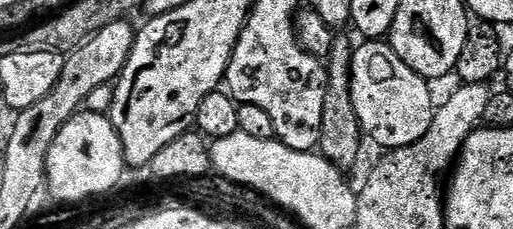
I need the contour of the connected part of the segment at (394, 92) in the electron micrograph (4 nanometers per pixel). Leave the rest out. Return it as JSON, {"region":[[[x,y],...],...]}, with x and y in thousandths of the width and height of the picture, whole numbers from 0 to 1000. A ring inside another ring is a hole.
{"region":[[[750,170],[713,175],[690,210],[684,271],[684,419],[694,515],[715,598],[745,642],[766,655],[803,638],[834,585],[850,485],[850,432],[838,406],[840,354],[830,349]]]}

